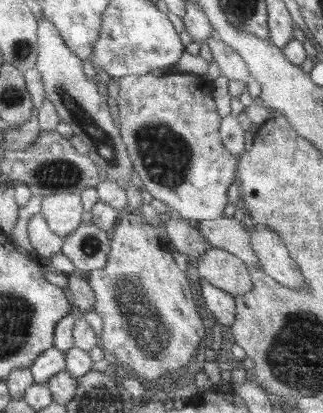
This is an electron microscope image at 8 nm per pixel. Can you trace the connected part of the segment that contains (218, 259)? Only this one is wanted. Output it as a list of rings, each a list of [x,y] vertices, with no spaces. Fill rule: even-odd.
[[[212,246],[198,261],[197,268],[203,279],[207,279],[227,295],[234,297],[251,291],[250,272],[244,262],[235,254],[228,253],[228,250]]]

